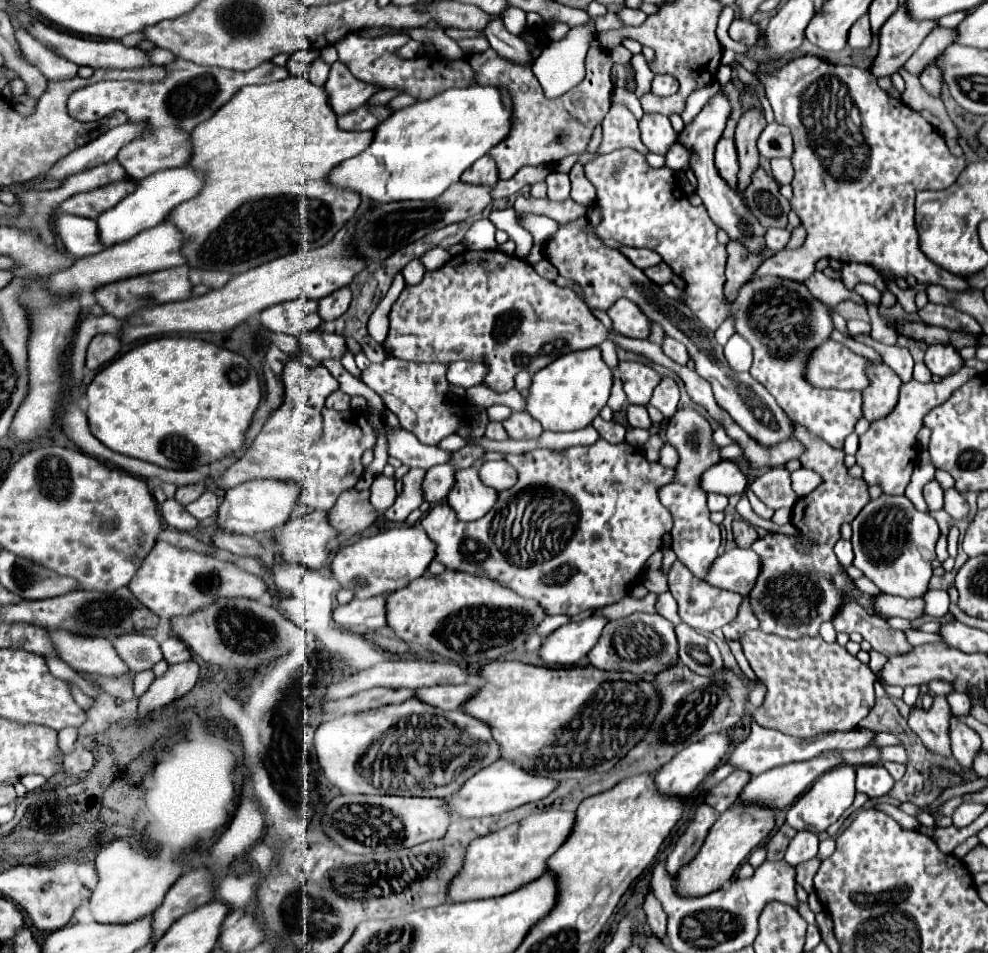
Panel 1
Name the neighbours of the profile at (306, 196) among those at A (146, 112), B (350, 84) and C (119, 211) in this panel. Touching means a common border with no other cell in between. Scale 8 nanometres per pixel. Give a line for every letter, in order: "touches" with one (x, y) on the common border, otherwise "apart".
A: touches (204, 120)
B: touches (328, 102)
C: touches (188, 198)

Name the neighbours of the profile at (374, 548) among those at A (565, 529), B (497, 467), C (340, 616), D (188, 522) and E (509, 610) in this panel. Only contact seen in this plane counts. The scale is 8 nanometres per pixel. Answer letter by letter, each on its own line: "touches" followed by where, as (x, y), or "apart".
A: touches (429, 539)
B: apart
C: touches (369, 597)
D: apart
E: touches (407, 585)

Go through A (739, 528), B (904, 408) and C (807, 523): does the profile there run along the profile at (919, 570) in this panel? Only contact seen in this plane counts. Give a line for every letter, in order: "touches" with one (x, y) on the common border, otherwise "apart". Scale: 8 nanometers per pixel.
A: apart
B: touches (894, 494)
C: touches (860, 510)

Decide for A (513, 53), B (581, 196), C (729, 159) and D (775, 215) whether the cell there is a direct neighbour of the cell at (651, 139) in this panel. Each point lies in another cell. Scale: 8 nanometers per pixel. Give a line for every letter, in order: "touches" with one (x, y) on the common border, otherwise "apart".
A: apart
B: apart
C: apart
D: apart

